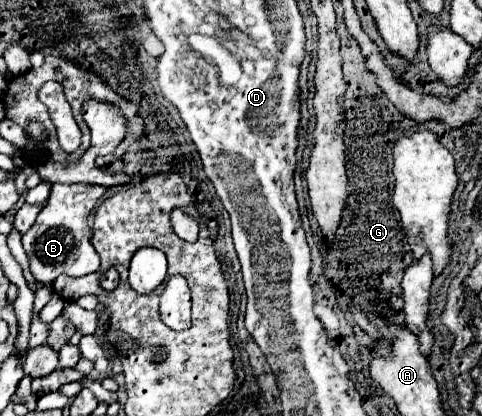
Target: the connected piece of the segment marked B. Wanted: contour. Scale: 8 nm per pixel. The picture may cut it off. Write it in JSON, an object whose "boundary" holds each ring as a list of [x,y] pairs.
{"boundary":[[[54,184],[52,186],[44,210],[38,214],[32,228],[26,234],[22,234],[22,244],[30,260],[32,276],[40,284],[54,282],[60,274],[84,276],[100,268],[100,256],[90,244],[88,216],[104,192],[106,186],[98,186],[98,184]]]}

